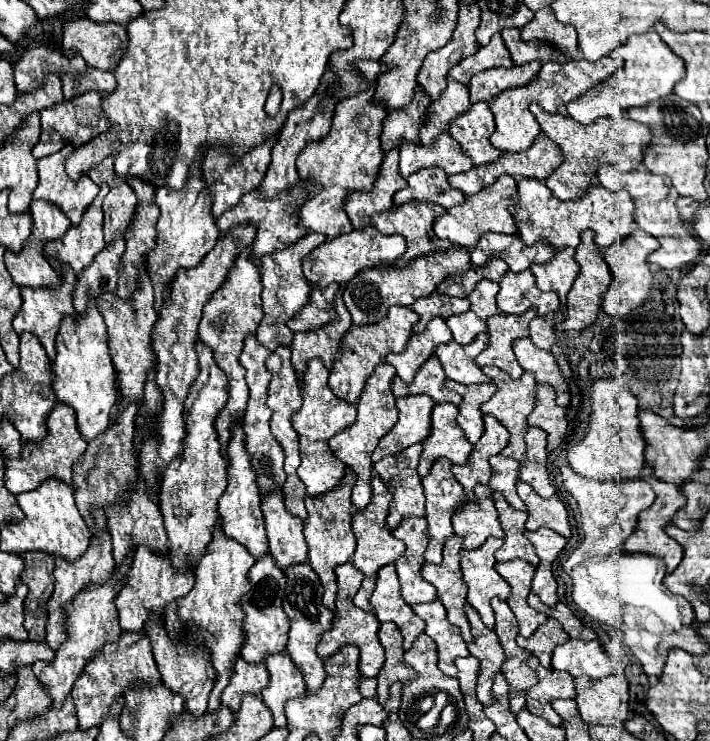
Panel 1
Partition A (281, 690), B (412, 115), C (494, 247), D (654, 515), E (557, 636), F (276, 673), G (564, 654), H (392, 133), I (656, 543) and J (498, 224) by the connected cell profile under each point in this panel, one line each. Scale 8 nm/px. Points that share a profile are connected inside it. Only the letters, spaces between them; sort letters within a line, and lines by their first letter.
A F
B H
C
D I
E
G
J

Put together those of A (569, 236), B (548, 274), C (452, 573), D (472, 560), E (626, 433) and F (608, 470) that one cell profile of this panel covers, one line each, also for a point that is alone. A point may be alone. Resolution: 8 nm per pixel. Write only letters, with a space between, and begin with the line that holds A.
A
B
C
D
E F

